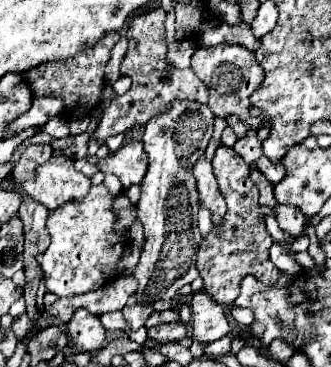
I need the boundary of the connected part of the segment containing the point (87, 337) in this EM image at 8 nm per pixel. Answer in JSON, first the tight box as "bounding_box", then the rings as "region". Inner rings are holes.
{"bounding_box":[68,309,106,351],"region":[[[78,309],[68,323],[68,333],[80,351],[98,351],[104,347],[106,329],[102,327],[96,315],[90,315],[86,309]]]}

